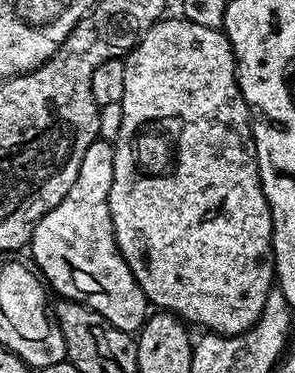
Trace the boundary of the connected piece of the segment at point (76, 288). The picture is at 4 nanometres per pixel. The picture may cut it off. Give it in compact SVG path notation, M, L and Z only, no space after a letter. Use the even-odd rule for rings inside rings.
M100 137L87 145L87 153L83 153L83 165L79 165L79 173L75 177L75 185L71 185L59 205L55 205L55 209L48 211L35 225L31 252L37 262L36 270L52 290L54 287L58 291L56 294L60 298L73 299L87 305L95 309L95 313L107 317L111 325L137 333L147 318L147 300L131 269L125 264L113 232L109 212L113 149L112 142Z

